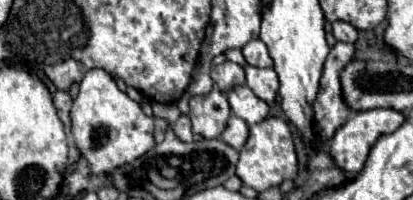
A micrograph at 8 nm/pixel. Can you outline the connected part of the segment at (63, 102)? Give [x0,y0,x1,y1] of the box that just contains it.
[54,92,72,128]

